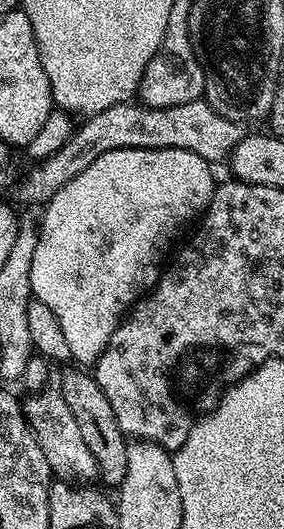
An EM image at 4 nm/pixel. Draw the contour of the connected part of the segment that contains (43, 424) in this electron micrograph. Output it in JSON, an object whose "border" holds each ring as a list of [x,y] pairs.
{"border":[[[48,388],[39,394],[30,395],[23,402],[23,415],[37,436],[37,444],[41,444],[41,452],[45,452],[45,460],[49,460],[52,475],[56,479],[72,484],[84,480],[99,478],[97,460],[93,460],[93,452],[89,452],[85,439],[77,425],[73,412],[69,412],[69,404],[65,404],[62,393],[58,389]]]}

